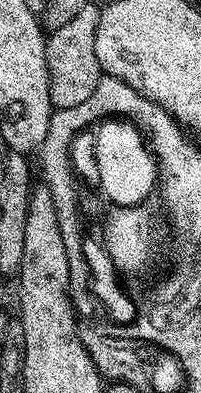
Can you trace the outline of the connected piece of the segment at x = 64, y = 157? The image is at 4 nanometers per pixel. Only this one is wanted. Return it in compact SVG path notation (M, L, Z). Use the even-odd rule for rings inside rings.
M103 75L100 76L97 87L93 91L93 95L89 95L89 99L84 99L77 107L65 107L52 112L45 143L37 151L39 169L43 172L41 181L51 193L57 209L57 223L61 227L61 239L65 239L65 255L69 255L69 291L71 300L75 303L91 301L93 296L87 265L83 260L84 236L79 235L79 213L75 210L77 179L73 174L71 163L71 141L80 130L86 130L88 127L94 126L104 119L114 118L116 115L130 121L140 130L155 129L155 137L149 141L149 145L156 158L166 158L169 150L177 146L177 135L174 129L171 129L171 124L176 122L175 118L170 117L160 105L153 103L145 95L133 91L133 87L129 87L129 83L121 83L121 79Z

